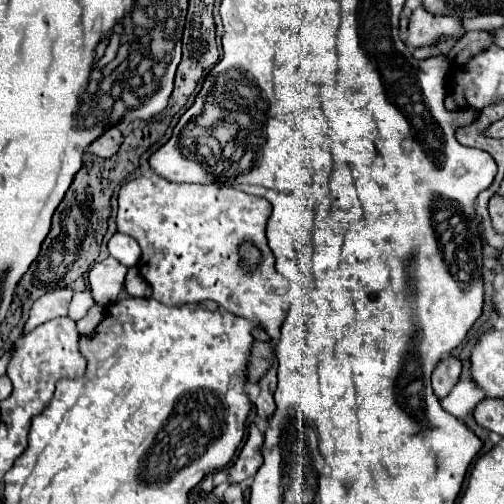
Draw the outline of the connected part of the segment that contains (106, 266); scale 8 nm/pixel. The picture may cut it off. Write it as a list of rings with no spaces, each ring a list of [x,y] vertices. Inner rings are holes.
[[[107,257],[103,263],[97,263],[89,271],[89,287],[95,295],[95,301],[99,301],[101,307],[107,307],[103,303],[115,303],[117,301],[119,291],[121,291],[123,281],[125,281],[125,275],[127,275],[127,267],[121,265],[113,257]]]

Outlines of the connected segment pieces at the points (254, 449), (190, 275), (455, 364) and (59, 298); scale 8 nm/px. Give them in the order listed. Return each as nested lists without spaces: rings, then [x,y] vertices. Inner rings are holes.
[[[255,423],[249,425],[249,433],[247,433],[247,439],[237,455],[237,459],[223,467],[221,471],[215,471],[213,473],[213,481],[215,481],[215,487],[229,481],[229,483],[241,483],[245,481],[249,475],[255,475],[259,465],[263,463],[263,457],[261,457],[261,445],[263,445],[263,433],[259,431],[259,427]]]
[[[153,171],[127,181],[119,189],[119,209],[117,209],[117,231],[131,235],[141,245],[139,273],[151,285],[151,299],[179,307],[187,303],[197,303],[201,299],[213,299],[229,313],[251,319],[261,325],[269,335],[269,345],[275,349],[279,341],[279,329],[287,315],[287,281],[275,271],[275,255],[267,245],[265,225],[271,215],[271,203],[265,197],[247,195],[233,187],[225,185],[187,185],[187,183],[169,183]],[[243,239],[251,239],[263,253],[263,263],[257,271],[247,273],[239,267],[239,255],[227,257],[227,247],[239,247]]]
[[[453,355],[443,357],[443,359],[437,363],[437,367],[435,367],[435,371],[433,371],[433,377],[431,377],[435,395],[437,395],[439,399],[443,399],[443,397],[453,389],[453,385],[459,381],[459,375],[461,375],[461,361],[455,359]]]
[[[59,289],[59,291],[45,293],[43,297],[39,297],[39,299],[33,303],[31,311],[29,311],[29,319],[27,319],[21,335],[27,335],[27,333],[33,331],[37,325],[51,321],[53,317],[63,317],[63,315],[67,315],[67,305],[69,305],[71,295],[73,295],[73,293],[67,291],[67,289]]]

